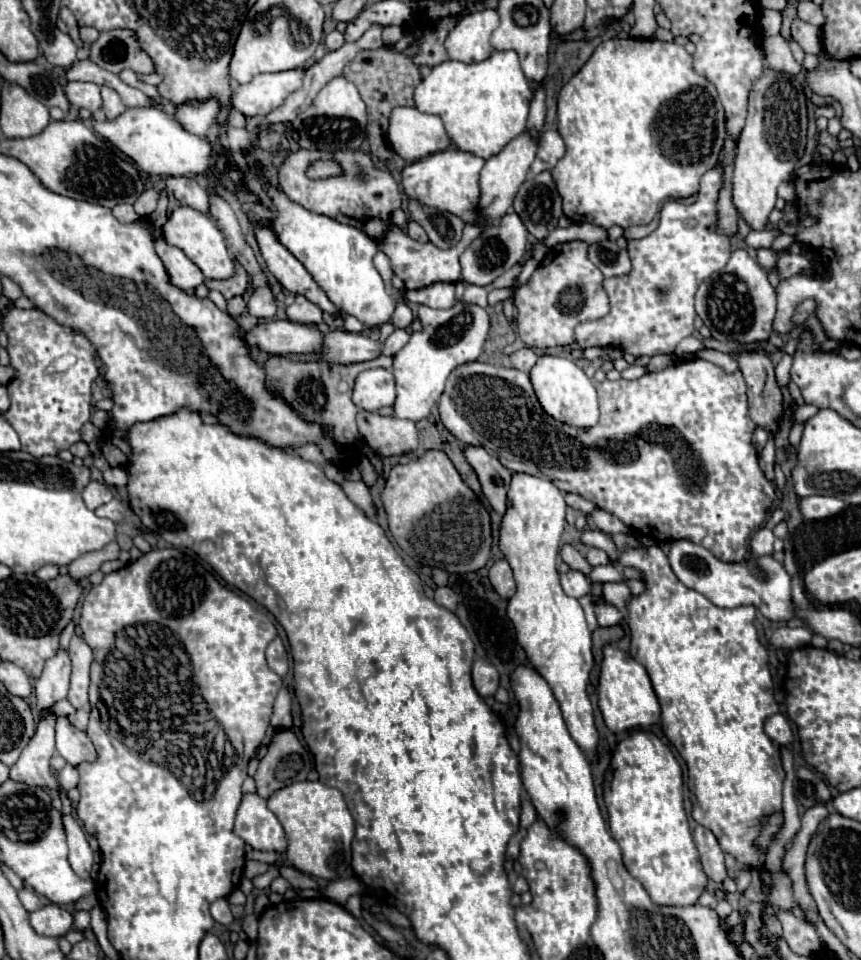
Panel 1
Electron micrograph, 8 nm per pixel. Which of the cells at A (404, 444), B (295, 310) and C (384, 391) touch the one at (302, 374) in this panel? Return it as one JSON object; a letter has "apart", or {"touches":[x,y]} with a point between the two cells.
{"A":{"touches":[357,426]},"B":"apart","C":{"touches":[353,388]}}

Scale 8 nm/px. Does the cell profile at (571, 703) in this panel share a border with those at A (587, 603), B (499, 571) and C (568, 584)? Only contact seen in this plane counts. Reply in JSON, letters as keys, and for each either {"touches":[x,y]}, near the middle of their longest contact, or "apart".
{"A":{"touches":[584,615]},"B":{"touches":[512,574]},"C":{"touches":[563,589]}}

